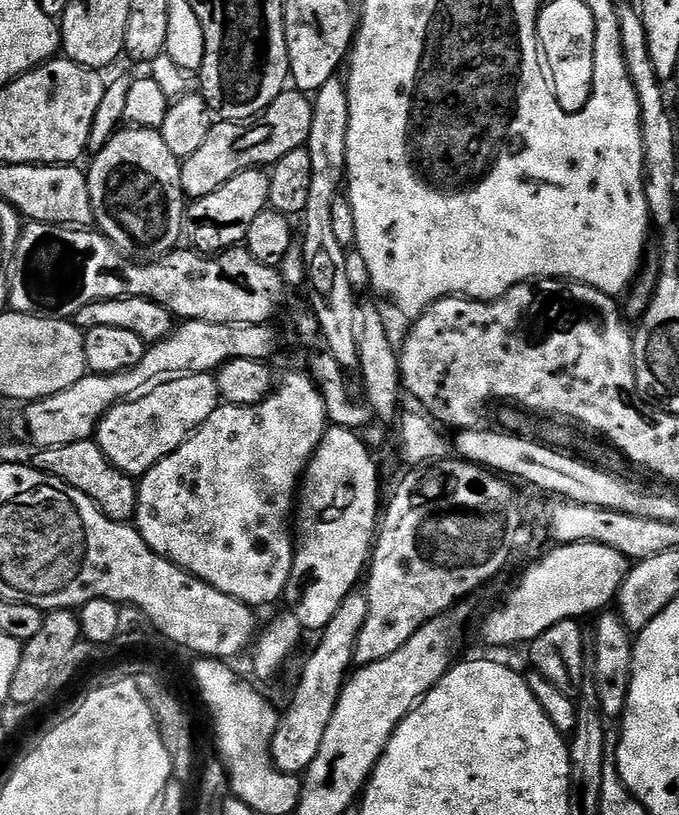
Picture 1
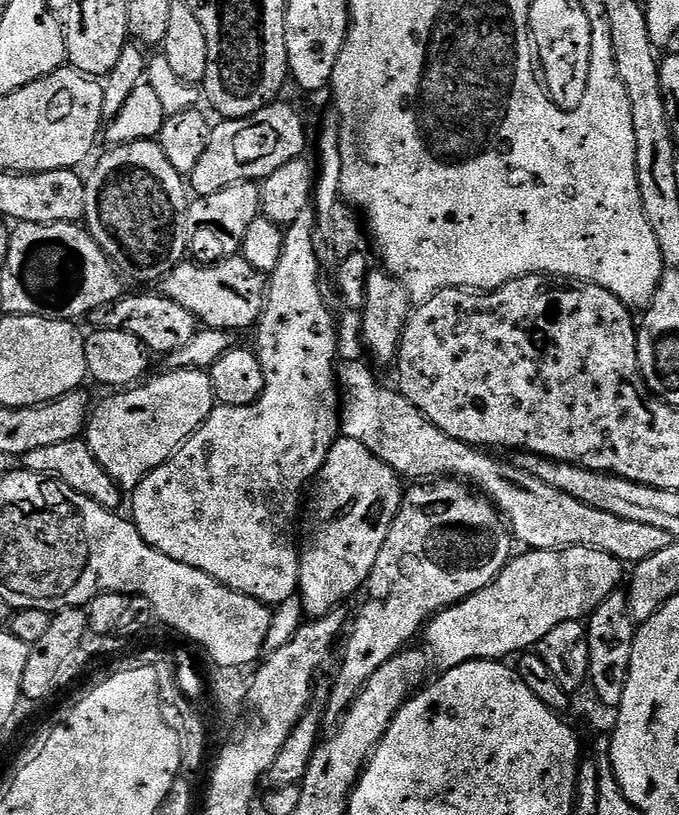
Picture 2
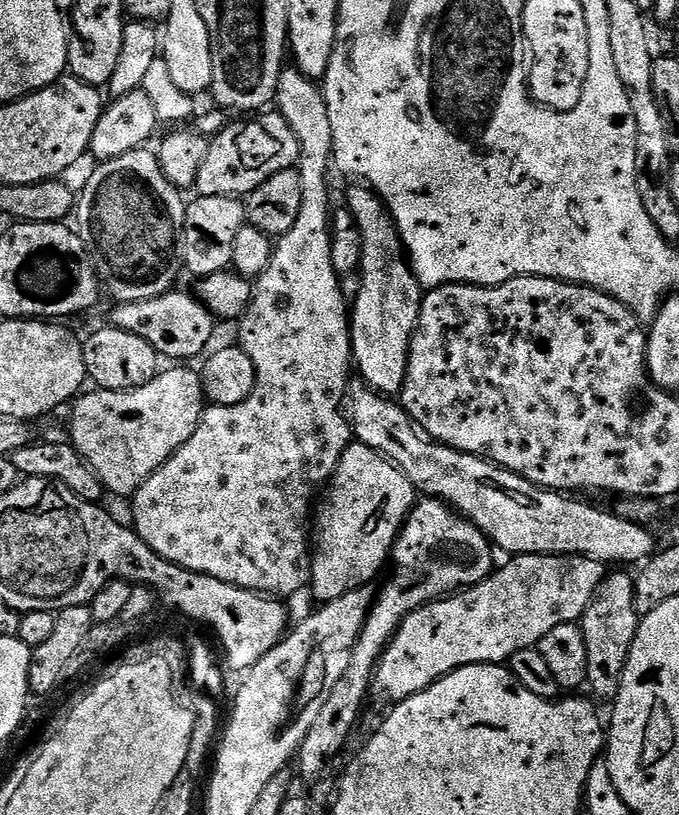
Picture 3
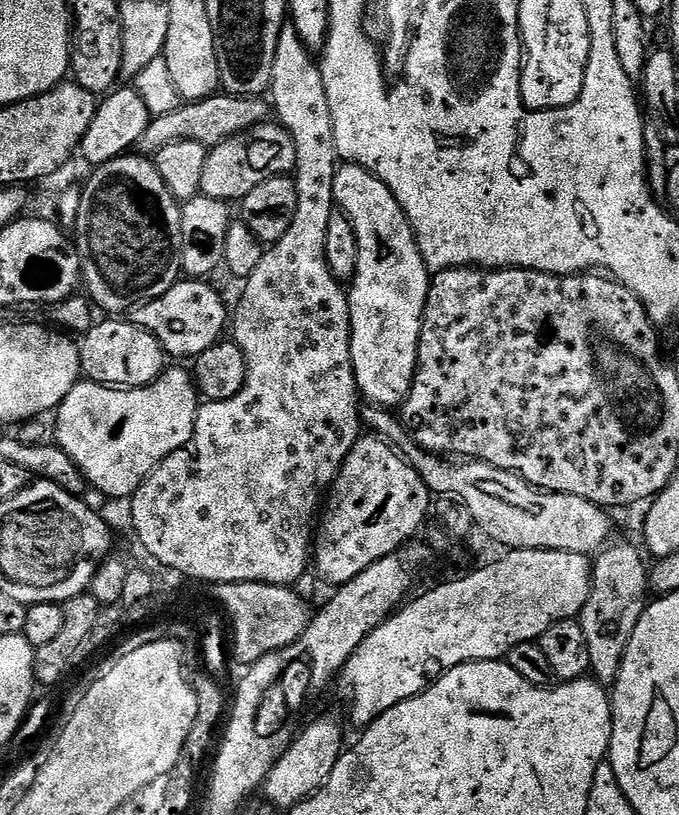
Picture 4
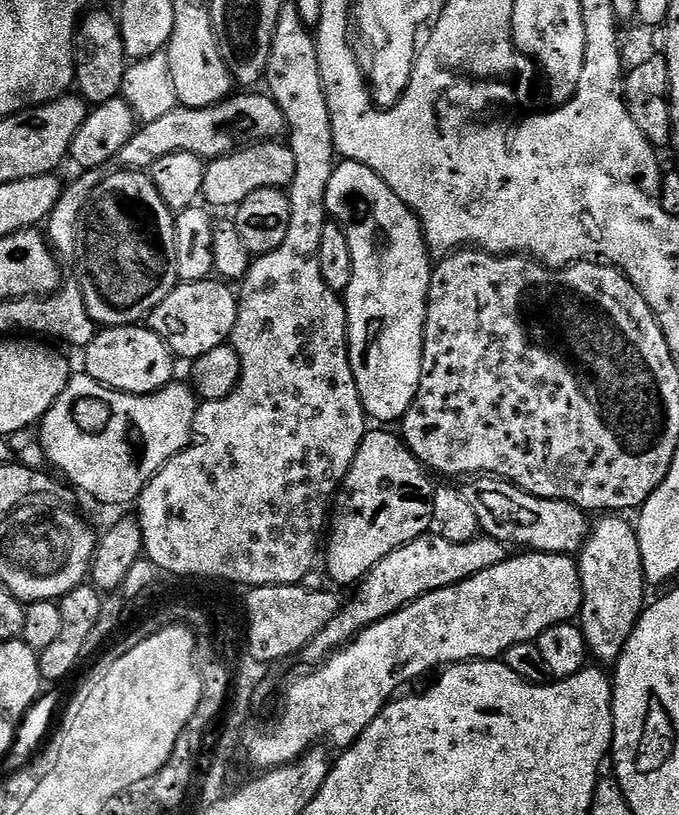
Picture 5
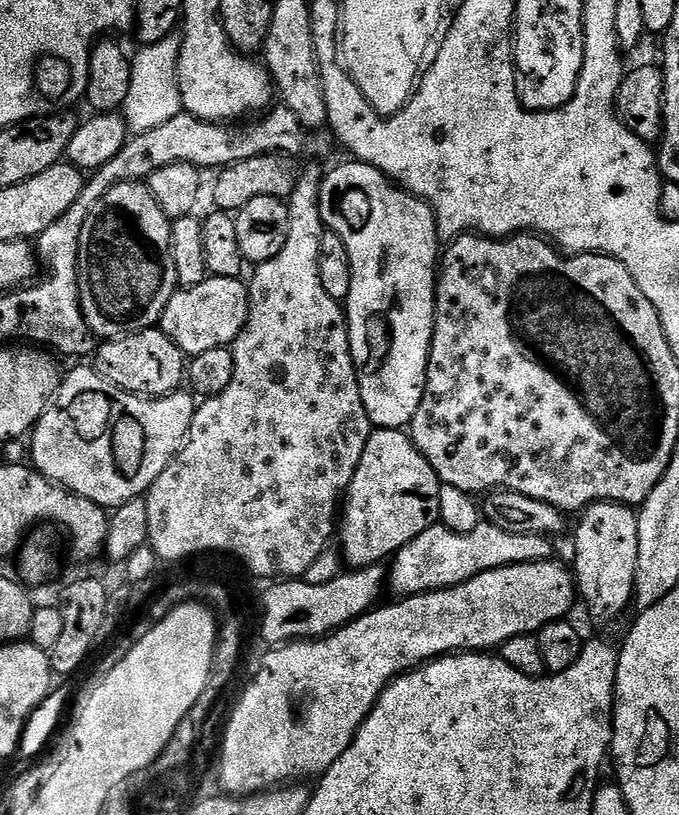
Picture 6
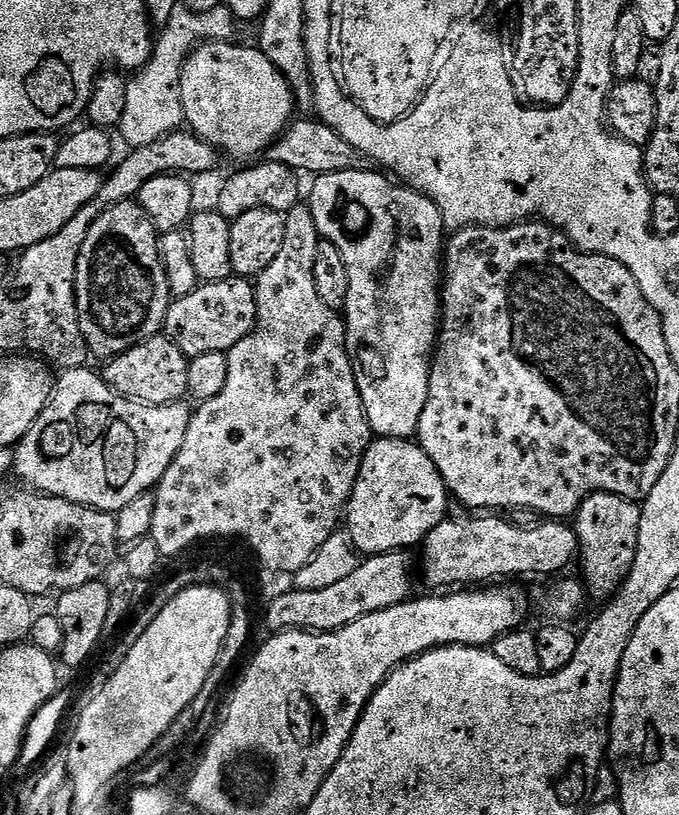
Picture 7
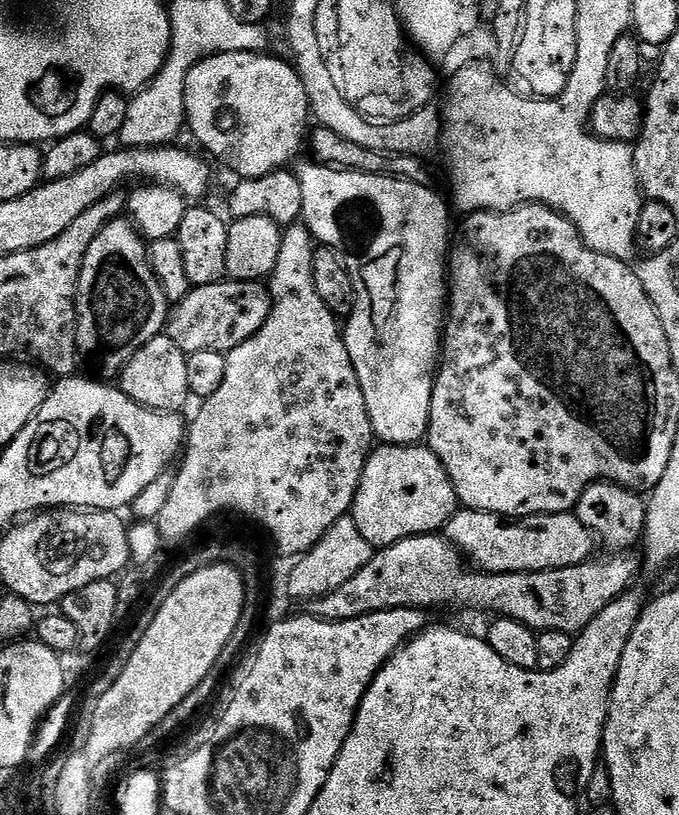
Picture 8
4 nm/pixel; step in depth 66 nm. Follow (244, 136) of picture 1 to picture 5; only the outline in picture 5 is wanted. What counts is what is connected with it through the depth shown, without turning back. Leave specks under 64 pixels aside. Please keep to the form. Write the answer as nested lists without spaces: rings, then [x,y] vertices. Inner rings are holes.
[[[287,143],[250,144],[246,148],[231,152],[228,156],[220,156],[216,160],[207,161],[202,182],[203,203],[212,210],[215,208],[235,209],[243,200],[250,198],[250,194],[254,194],[254,190],[287,189],[294,178],[295,169],[294,154]]]

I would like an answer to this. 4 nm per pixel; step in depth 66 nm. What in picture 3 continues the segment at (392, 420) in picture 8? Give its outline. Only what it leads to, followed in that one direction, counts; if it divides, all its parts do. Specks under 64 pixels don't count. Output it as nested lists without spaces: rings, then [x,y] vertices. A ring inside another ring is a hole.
[[[367,186],[352,188],[346,206],[362,230],[362,258],[358,269],[360,293],[350,308],[352,354],[355,367],[364,375],[367,387],[385,394],[399,393],[408,369],[408,351],[418,322],[422,289],[408,263],[404,243],[400,241],[392,216],[384,201]]]

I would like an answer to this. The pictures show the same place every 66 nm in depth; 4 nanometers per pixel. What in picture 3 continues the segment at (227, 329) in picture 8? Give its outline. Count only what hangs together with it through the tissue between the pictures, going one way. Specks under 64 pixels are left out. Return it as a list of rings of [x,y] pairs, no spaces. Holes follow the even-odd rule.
[[[179,290],[145,300],[122,300],[113,305],[111,327],[146,338],[161,357],[168,359],[169,356],[172,362],[192,362],[195,356],[203,357],[209,351],[208,343],[218,325],[217,317],[200,301],[199,295],[192,293],[191,296]]]

